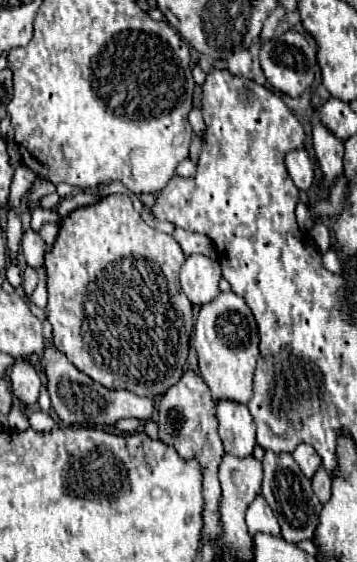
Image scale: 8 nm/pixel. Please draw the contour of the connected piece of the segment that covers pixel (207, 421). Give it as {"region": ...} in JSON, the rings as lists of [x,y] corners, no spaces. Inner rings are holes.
{"region":[[[185,370],[181,380],[173,384],[157,402],[157,426],[159,426],[159,440],[179,452],[183,460],[195,458],[201,466],[203,474],[203,530],[201,530],[201,544],[219,540],[219,496],[221,486],[217,478],[217,470],[221,458],[225,454],[223,442],[217,434],[217,416],[215,416],[215,402],[205,380],[199,376],[199,370]]]}

